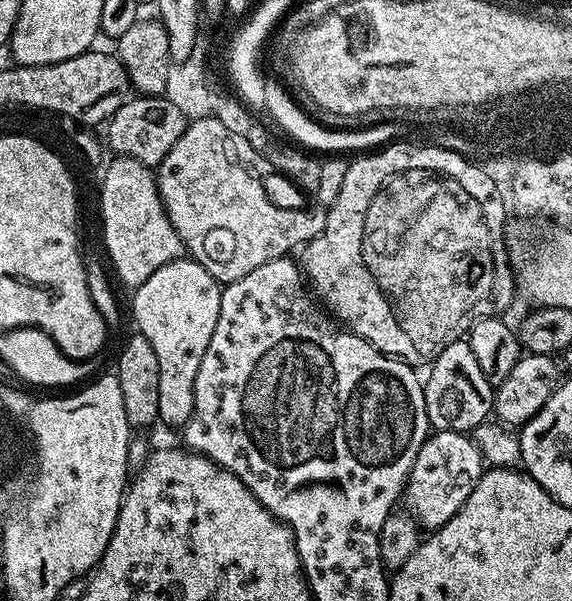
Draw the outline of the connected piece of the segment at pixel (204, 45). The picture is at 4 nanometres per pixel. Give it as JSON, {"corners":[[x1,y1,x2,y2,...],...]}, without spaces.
{"corners":[[206,35,196,38,194,49,190,53,189,59,173,62,167,71,166,87,164,96,172,102,174,107,182,111,188,120,196,120,200,117,216,115,219,122,226,127,231,136,238,136,245,141,251,152,264,151,266,161,272,168,284,175,295,185,308,191,308,194,315,194,319,184,319,172,321,171,320,161,305,150,294,146,293,144,272,143,270,144,270,133,265,125,258,119,259,116,253,115,251,110,233,96,220,95,216,93,209,85,206,79,206,59,210,49,210,41]]}

